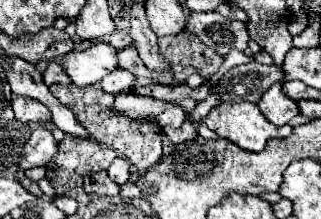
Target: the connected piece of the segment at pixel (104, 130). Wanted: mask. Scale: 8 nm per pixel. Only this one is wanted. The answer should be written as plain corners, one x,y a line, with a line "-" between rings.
53,83
49,89
65,107
69,107
75,113
77,121
81,125
85,125
85,129
91,133
91,137
99,145
105,145
105,147
117,151
121,157
125,157
129,163
133,163
139,171
147,171
161,161
163,129
157,125
157,121
133,121
121,113
115,113
113,111
115,95
105,93
99,83
89,85
89,87
77,87
75,83
69,83
69,85

